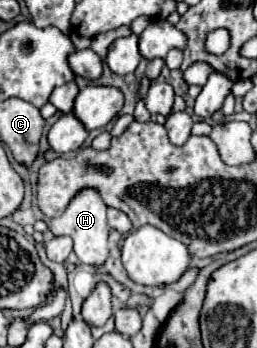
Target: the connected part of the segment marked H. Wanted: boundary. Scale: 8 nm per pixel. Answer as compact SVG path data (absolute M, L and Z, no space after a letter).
M81 189L67 205L63 215L49 219L49 229L53 235L69 235L75 243L75 255L79 257L79 263L85 265L95 265L103 267L109 255L109 245L107 245L107 235L109 235L109 225L107 225L107 205L103 203L101 195L97 189Z

